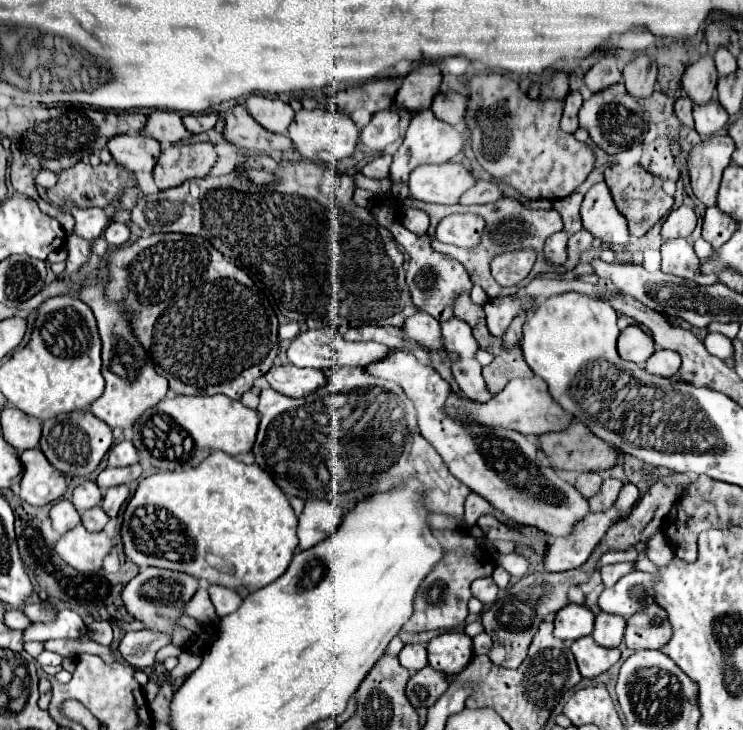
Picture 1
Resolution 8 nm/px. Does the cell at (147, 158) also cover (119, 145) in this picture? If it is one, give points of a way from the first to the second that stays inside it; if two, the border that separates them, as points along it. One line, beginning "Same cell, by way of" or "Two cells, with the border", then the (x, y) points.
Same cell, by way of (146, 157)

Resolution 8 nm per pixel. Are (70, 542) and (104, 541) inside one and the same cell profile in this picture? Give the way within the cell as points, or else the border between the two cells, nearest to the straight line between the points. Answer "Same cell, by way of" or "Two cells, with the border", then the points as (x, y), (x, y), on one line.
Same cell, by way of (96, 538)

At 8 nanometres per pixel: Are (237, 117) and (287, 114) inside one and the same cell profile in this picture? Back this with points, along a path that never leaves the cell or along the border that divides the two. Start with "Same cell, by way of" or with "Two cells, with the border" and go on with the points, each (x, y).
Two cells, with the border (241, 103), (246, 107), (248, 114), (262, 128), (273, 133), (287, 135)

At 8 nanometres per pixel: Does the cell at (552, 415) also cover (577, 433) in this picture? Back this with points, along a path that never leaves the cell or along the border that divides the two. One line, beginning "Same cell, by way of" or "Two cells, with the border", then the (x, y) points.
Two cells, with the border (537, 437), (548, 432), (563, 432), (576, 420)

